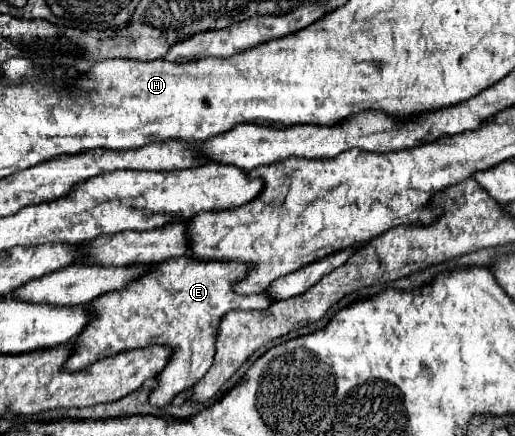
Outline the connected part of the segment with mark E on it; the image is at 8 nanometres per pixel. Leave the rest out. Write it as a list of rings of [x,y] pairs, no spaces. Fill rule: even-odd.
[[[190,255],[152,265],[146,275],[126,289],[106,293],[90,303],[92,321],[78,335],[76,351],[66,361],[66,367],[78,371],[126,349],[154,343],[172,345],[176,353],[162,375],[158,375],[158,387],[150,395],[150,403],[156,407],[170,403],[174,395],[198,383],[210,369],[216,353],[218,323],[228,311],[264,311],[272,305],[268,291],[254,295],[238,295],[234,291],[234,285],[246,277],[248,269],[248,263],[242,261],[196,261]]]

